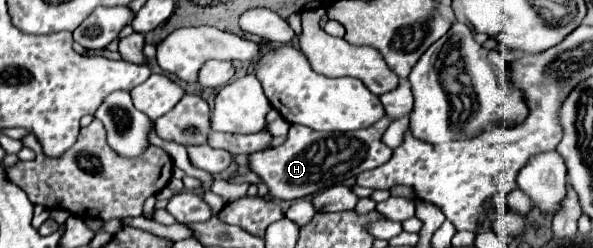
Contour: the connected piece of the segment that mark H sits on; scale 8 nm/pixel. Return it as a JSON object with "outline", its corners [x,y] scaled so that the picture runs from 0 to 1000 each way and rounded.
{"outline":[[[648,464],[634,504],[590,536],[540,536],[513,504],[489,504],[486,552],[472,593],[422,625],[422,673],[452,746],[465,802],[492,810],[530,786],[570,738],[590,738],[604,698],[648,665],[661,633],[661,601],[644,577],[644,544],[661,480]]]}

